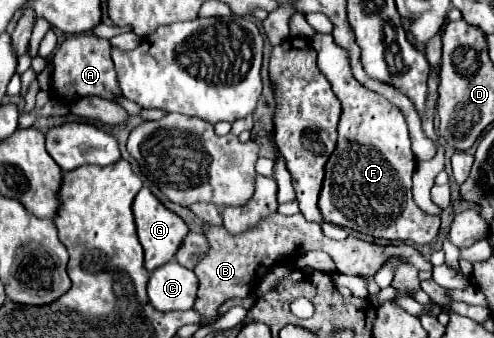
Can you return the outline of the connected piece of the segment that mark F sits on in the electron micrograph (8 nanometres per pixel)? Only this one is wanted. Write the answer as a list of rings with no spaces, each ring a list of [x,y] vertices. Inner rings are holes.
[[[315,34],[311,40],[313,48],[317,50],[317,64],[321,72],[329,78],[335,96],[341,102],[341,116],[339,116],[339,128],[337,128],[337,146],[333,154],[329,156],[325,164],[325,180],[319,196],[319,210],[321,216],[327,222],[333,222],[337,226],[353,228],[361,234],[369,234],[375,238],[387,238],[387,240],[403,240],[403,242],[415,242],[415,244],[429,244],[439,230],[439,216],[425,214],[413,200],[411,194],[411,176],[415,172],[415,156],[411,152],[409,142],[409,130],[405,116],[399,108],[389,104],[383,96],[363,88],[351,74],[349,68],[349,54],[341,46],[333,42],[331,34]]]

